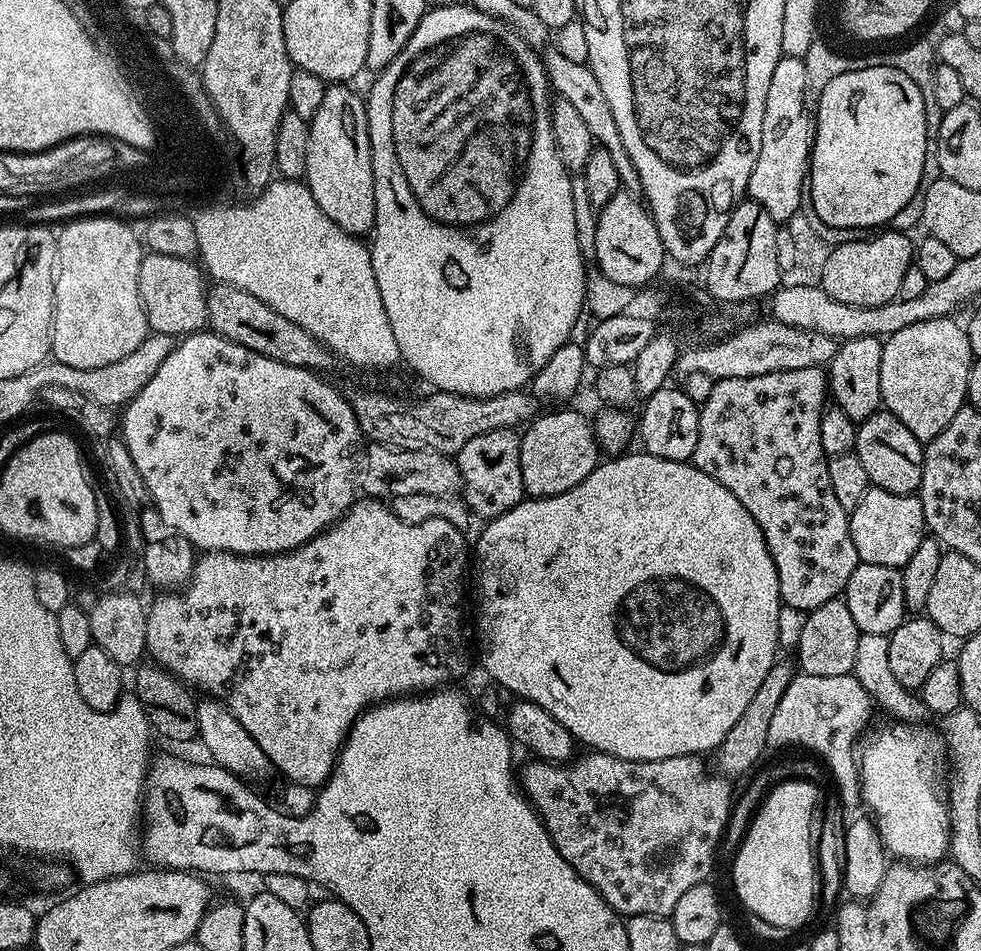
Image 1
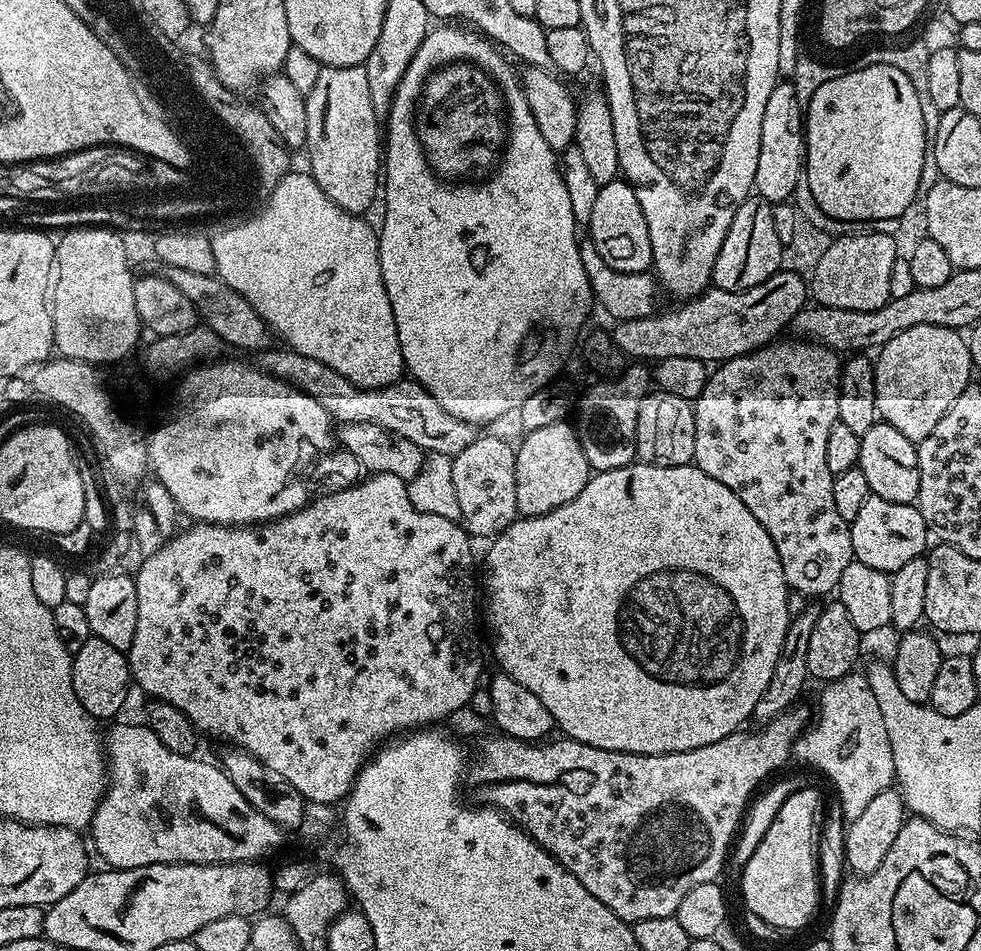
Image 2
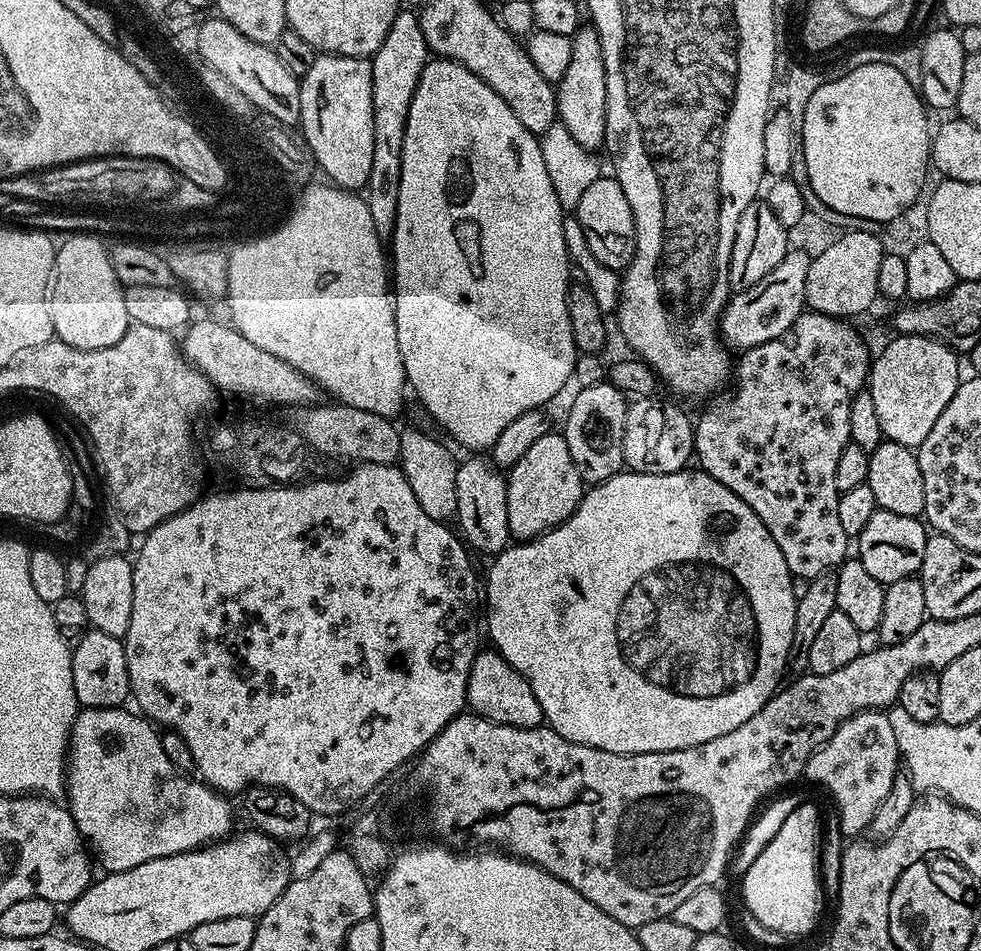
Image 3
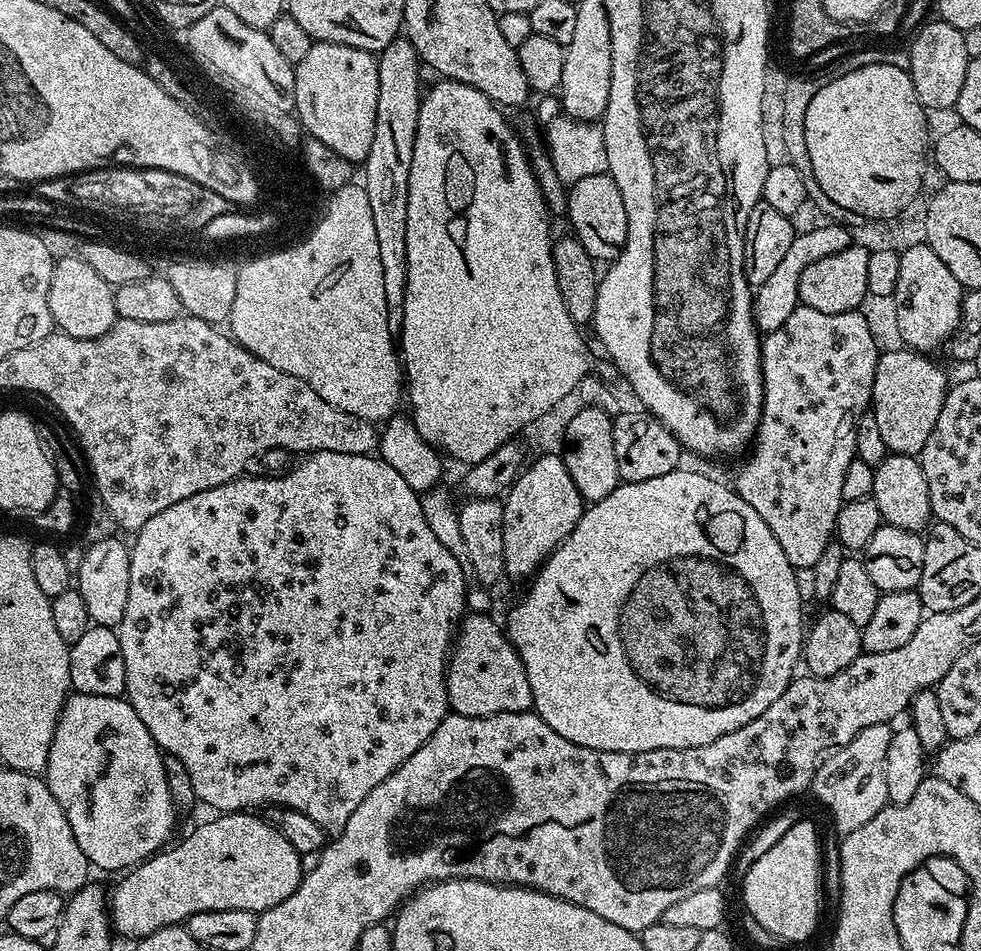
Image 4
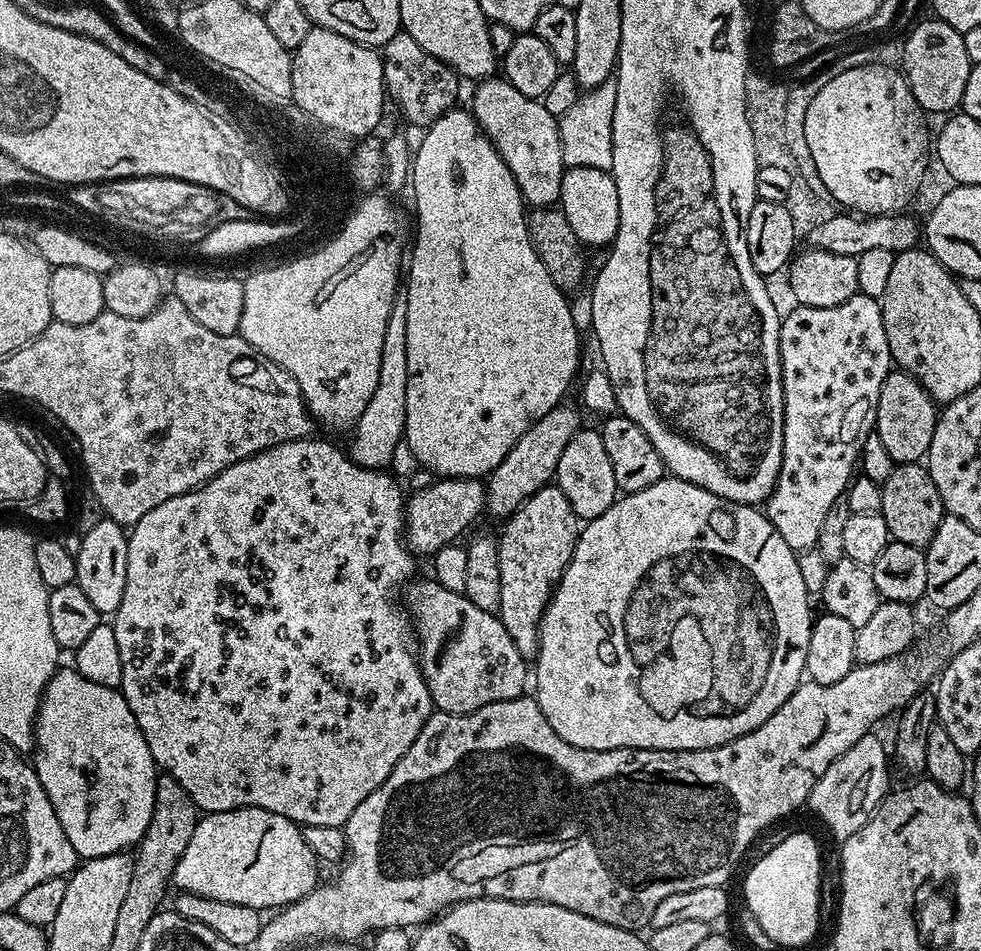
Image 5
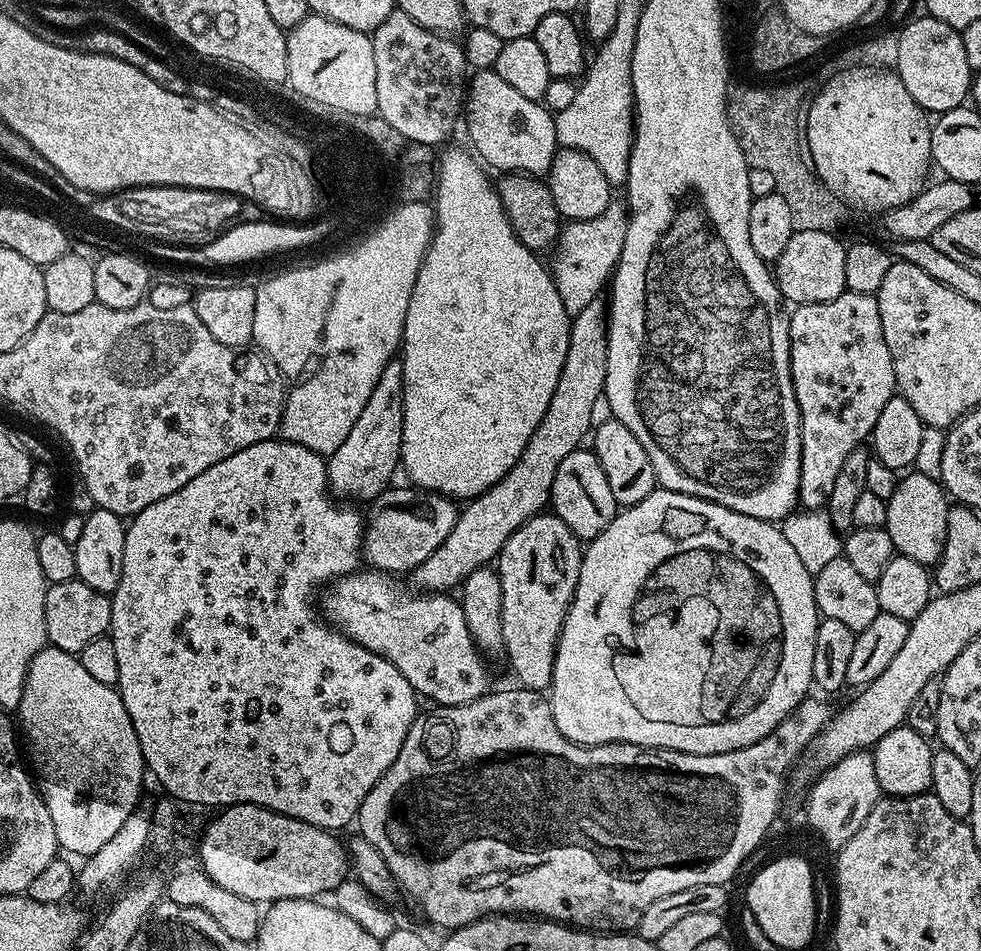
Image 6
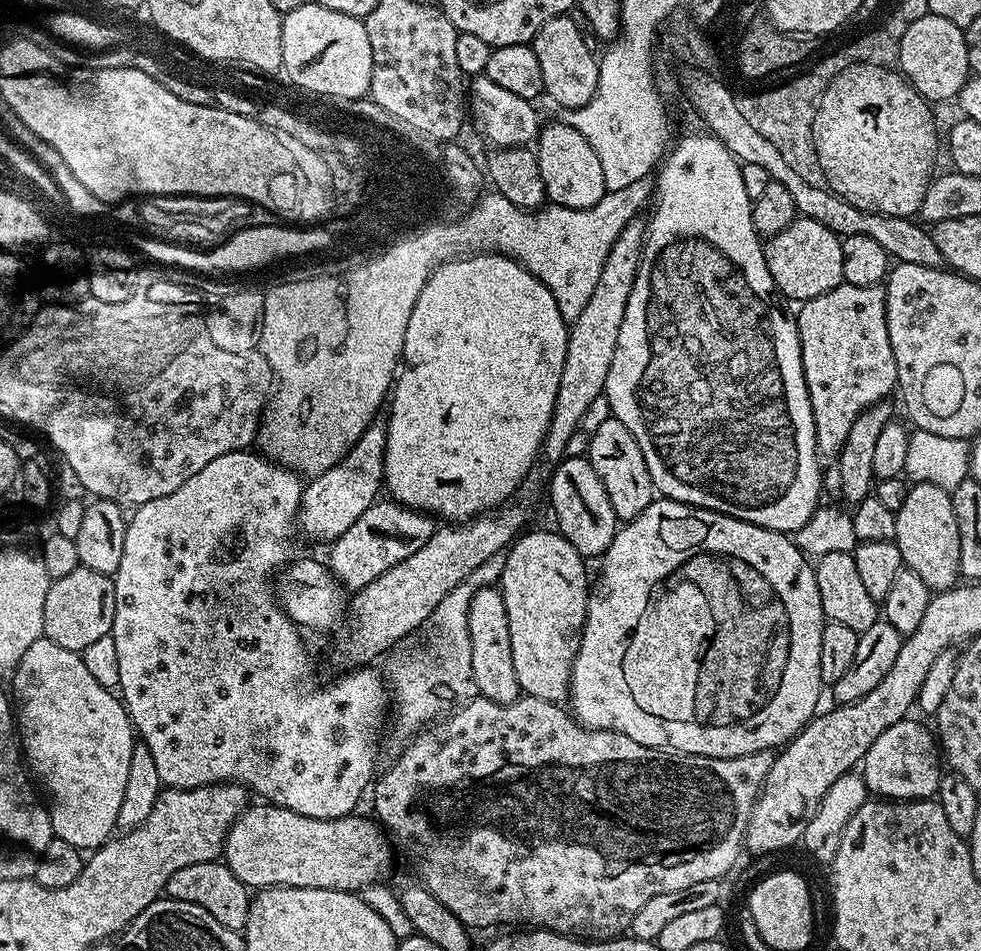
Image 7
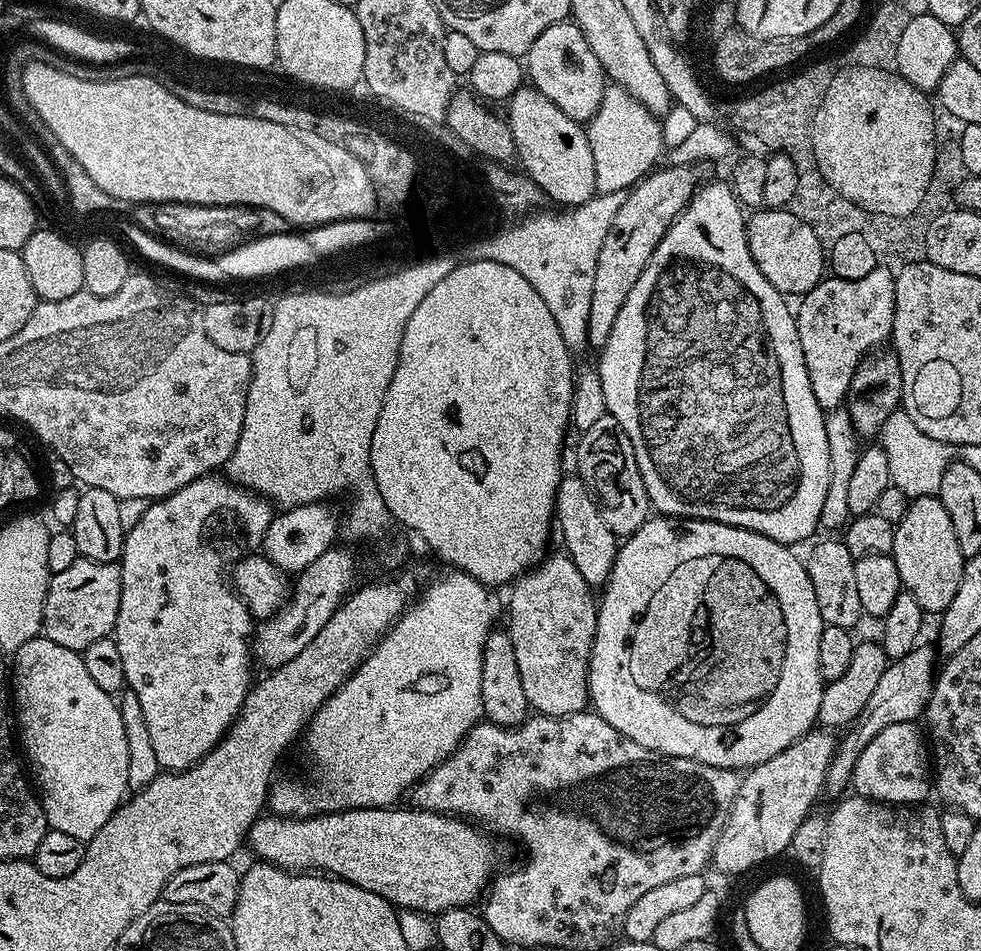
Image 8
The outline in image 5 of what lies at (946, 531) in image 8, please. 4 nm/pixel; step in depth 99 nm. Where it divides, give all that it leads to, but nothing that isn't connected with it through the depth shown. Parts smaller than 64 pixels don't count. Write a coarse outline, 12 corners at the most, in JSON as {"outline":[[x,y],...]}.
{"outline":[[923,463],[896,465],[879,513],[897,544],[927,549],[946,514]]}

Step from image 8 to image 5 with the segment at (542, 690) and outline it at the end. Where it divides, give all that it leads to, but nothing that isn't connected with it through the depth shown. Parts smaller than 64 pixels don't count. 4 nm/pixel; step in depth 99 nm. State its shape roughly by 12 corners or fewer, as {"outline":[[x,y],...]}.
{"outline":[[538,490],[498,532],[499,617],[535,657],[582,522]]}

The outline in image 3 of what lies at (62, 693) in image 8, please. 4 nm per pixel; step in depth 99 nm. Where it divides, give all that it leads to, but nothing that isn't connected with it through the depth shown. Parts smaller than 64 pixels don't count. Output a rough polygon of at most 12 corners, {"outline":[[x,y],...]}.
{"outline":[[80,708],[66,807],[105,873],[234,832],[126,709]]}

